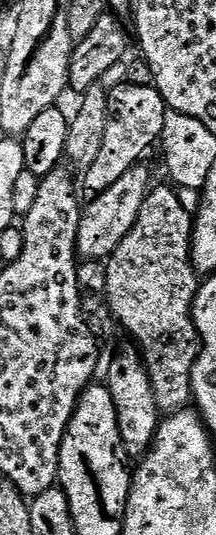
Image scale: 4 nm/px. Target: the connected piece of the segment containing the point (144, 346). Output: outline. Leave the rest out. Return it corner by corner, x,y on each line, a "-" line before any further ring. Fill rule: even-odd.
169,184
151,188
126,238
105,262
105,304
141,353
155,401
163,414
178,413
192,401
192,371
200,342
194,322
194,297
200,274
191,261
194,220

